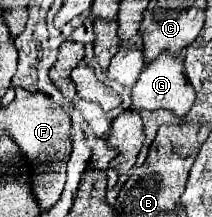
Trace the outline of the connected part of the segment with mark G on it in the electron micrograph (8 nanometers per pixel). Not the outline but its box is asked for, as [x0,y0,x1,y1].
[132,54,196,118]

